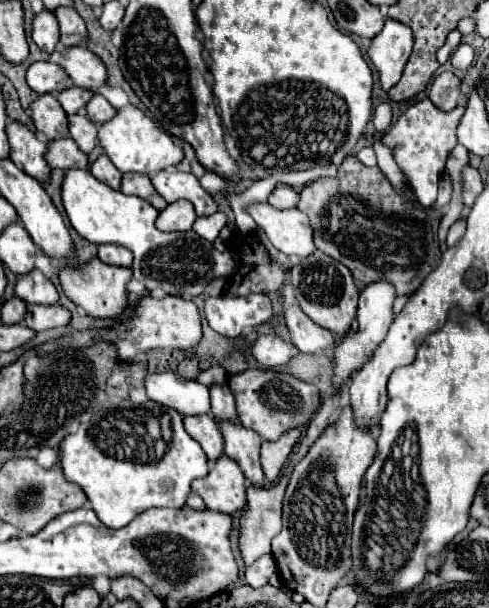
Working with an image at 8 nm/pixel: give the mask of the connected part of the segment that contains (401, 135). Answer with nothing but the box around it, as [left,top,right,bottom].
[379,93,466,207]

